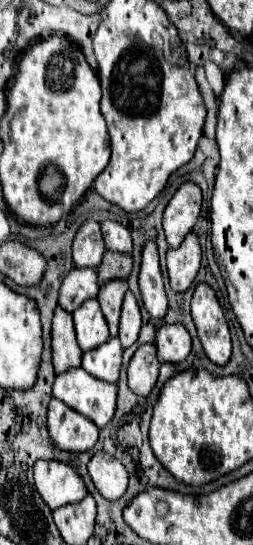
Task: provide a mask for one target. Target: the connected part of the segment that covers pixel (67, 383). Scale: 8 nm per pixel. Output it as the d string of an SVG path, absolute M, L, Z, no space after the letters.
M69 369L55 375L53 395L77 413L89 417L97 427L105 427L115 413L117 385L89 375L85 369Z

